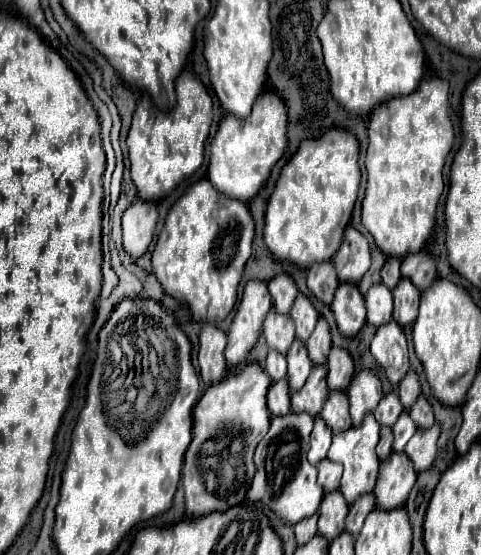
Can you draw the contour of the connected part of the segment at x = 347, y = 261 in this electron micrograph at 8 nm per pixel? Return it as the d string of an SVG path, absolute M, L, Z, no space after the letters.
M351 225L347 227L343 243L333 257L333 265L337 269L341 283L357 285L361 281L361 277L367 273L367 269L371 265L369 243L355 227L351 227Z

